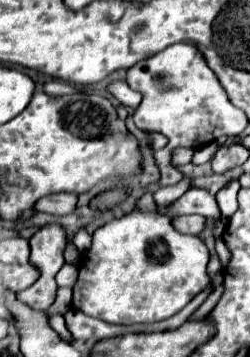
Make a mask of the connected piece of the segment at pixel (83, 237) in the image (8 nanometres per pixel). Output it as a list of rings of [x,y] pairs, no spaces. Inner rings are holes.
[[[81,227],[81,229],[75,233],[73,243],[75,243],[75,247],[77,247],[81,253],[89,249],[89,245],[91,245],[91,237],[89,237],[89,233],[85,231],[85,227]],[[75,239],[79,239],[79,241],[75,241]]]

